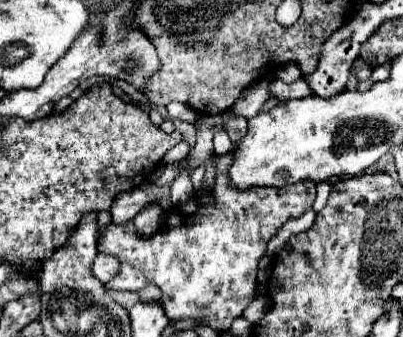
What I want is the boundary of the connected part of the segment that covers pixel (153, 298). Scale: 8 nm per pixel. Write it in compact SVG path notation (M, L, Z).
M151 284L139 291L139 296L142 302L157 302L161 298L161 292L156 285Z

